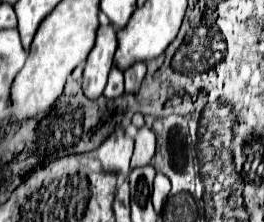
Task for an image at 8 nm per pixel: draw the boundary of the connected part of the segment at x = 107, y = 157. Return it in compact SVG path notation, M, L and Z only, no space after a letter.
M115 129L89 157L97 157L105 171L117 171L119 175L129 173L129 159L133 153L133 139L123 129Z

